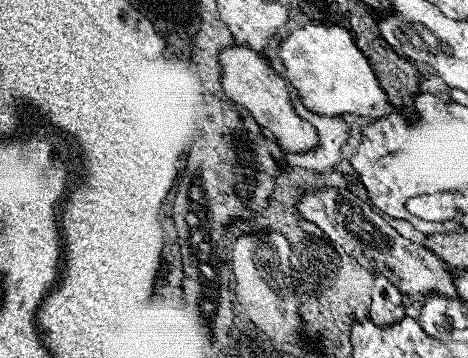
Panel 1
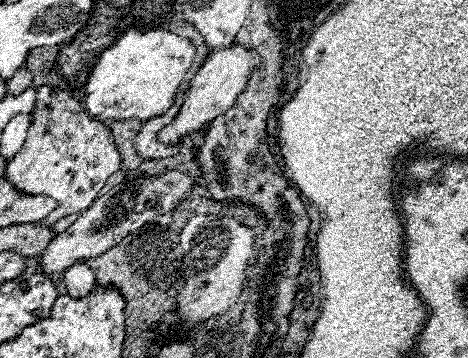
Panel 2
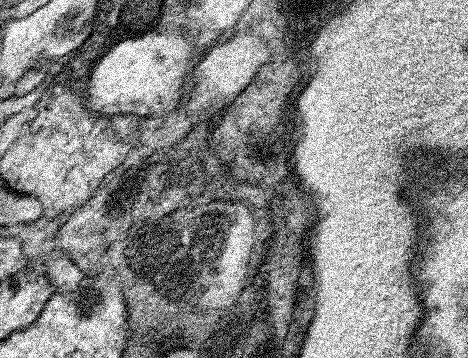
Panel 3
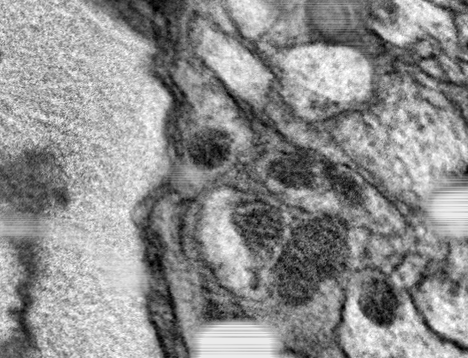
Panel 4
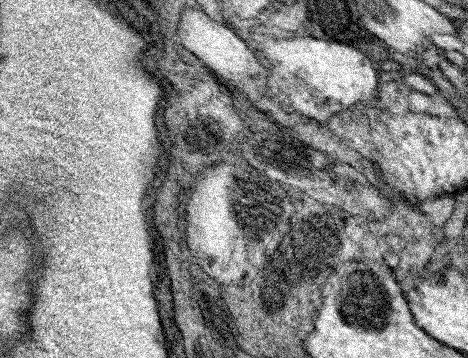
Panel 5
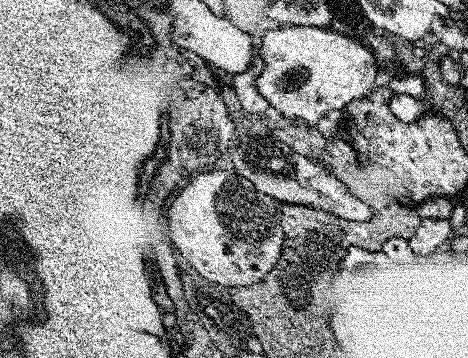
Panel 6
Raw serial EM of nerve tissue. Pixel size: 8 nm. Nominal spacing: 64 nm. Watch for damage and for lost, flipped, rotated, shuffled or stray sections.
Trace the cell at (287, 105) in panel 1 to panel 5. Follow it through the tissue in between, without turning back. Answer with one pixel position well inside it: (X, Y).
(227, 55)

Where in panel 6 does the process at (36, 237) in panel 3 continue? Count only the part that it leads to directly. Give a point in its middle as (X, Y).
(290, 316)

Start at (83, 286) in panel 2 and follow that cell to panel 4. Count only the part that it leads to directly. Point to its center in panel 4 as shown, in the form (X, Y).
(409, 272)

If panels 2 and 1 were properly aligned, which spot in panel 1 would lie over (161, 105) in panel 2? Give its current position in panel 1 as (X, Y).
(305, 100)

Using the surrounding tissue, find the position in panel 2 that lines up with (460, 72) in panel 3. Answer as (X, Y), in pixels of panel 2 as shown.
(466, 70)

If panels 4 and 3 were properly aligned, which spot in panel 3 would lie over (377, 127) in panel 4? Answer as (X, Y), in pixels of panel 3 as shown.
(92, 134)

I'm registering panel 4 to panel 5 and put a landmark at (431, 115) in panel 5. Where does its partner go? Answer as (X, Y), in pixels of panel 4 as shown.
(421, 100)

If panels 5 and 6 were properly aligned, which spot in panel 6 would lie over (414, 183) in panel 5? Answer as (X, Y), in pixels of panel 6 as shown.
(407, 191)

